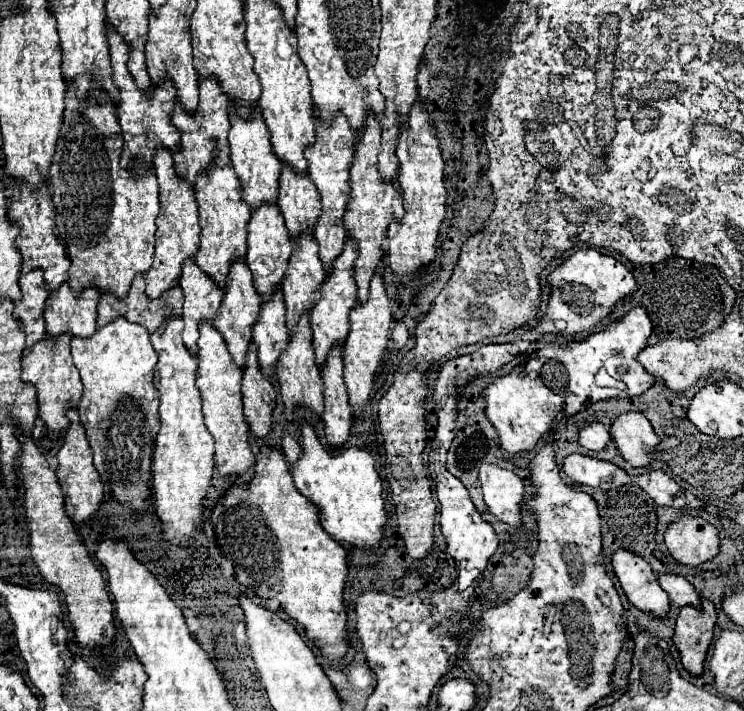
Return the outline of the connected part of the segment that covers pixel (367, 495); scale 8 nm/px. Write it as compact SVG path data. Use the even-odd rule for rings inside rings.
M302 424L302 456L292 468L300 494L318 510L322 528L338 542L352 548L376 550L384 538L386 510L382 500L382 480L374 468L374 458L360 448L330 450L320 444L312 426Z

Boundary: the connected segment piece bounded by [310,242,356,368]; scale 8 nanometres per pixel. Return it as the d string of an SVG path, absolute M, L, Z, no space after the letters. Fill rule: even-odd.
M346 242L344 252L336 258L332 274L326 276L322 286L322 298L316 302L316 306L310 310L310 326L314 330L314 352L316 352L316 364L324 368L328 352L334 346L342 346L346 342L346 336L350 332L350 310L356 306L356 282L352 278L352 262L356 260L356 250L352 250L350 242Z

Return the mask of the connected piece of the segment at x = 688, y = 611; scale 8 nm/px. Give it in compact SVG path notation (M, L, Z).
M702 600L702 610L684 606L676 620L674 644L680 652L682 666L692 674L700 676L704 670L704 658L708 654L712 634L716 626L716 608L712 602Z

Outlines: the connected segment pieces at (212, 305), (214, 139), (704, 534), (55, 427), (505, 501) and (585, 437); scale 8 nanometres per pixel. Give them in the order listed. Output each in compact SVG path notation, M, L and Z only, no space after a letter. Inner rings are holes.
M186 262L180 286L184 290L184 344L192 356L198 352L198 326L200 322L212 322L222 304L222 290L198 270L194 262Z
M200 80L200 104L196 114L188 114L182 110L180 102L176 102L174 114L172 114L172 124L182 132L182 146L174 154L174 168L176 174L186 180L188 184L196 184L196 176L208 166L226 166L230 162L230 146L228 146L228 130L230 130L230 120L228 120L228 98L220 92L216 80Z
M682 516L678 522L668 526L664 542L672 558L686 566L700 566L720 552L718 528L702 518Z
M64 334L64 336L56 338L56 340L46 336L30 352L24 352L22 380L36 388L38 416L46 424L48 434L52 438L58 438L70 426L70 420L66 416L68 410L78 408L80 398L82 398L82 382L80 382L78 370L76 370L76 366L72 362L72 354L70 354L70 334Z
M480 464L480 482L484 502L490 512L500 522L512 528L520 528L520 504L524 502L524 482L514 472L492 464Z
M588 424L586 428L580 430L580 444L590 452L604 450L608 442L610 442L610 432L602 424Z

